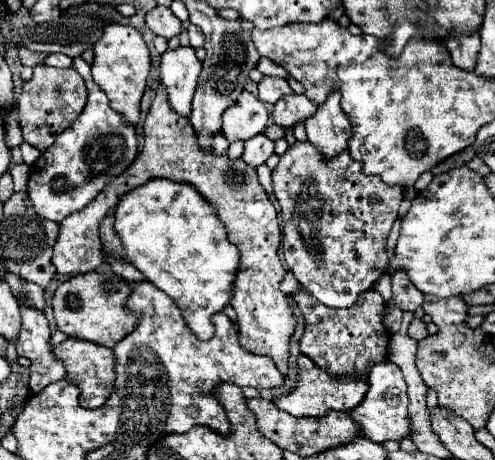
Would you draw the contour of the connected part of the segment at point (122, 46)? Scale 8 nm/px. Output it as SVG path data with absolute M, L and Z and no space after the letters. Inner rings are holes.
M105 19L103 21L103 33L99 41L93 45L95 57L91 63L93 71L93 81L99 85L99 89L109 97L109 103L115 111L123 113L125 121L131 125L139 123L139 103L141 95L145 91L145 79L149 73L149 49L141 37L141 33L131 27L123 25L115 19Z

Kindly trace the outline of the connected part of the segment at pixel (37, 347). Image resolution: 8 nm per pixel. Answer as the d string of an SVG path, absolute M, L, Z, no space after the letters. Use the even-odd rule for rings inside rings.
M19 299L19 311L21 311L21 331L17 335L15 347L19 357L31 359L31 375L29 375L29 387L31 391L41 391L51 383L57 383L65 377L65 367L61 361L57 361L49 349L51 329L49 321L43 315L41 309L35 309L31 305L25 305L25 299Z

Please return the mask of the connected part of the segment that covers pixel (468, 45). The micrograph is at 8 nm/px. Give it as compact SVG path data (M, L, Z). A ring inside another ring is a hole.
M455 33L443 41L453 57L453 63L461 69L473 69L479 53L479 35L477 33Z

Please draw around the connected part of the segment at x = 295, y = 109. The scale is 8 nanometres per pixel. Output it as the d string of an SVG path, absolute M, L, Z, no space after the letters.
M287 95L281 97L273 107L273 119L277 125L289 129L297 121L307 119L309 113L315 111L315 103L307 95Z

